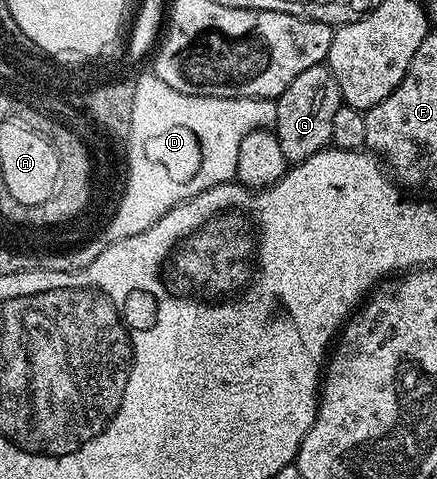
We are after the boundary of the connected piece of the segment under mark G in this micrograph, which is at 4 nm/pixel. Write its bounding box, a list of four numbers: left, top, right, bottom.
[275,64,344,164]

